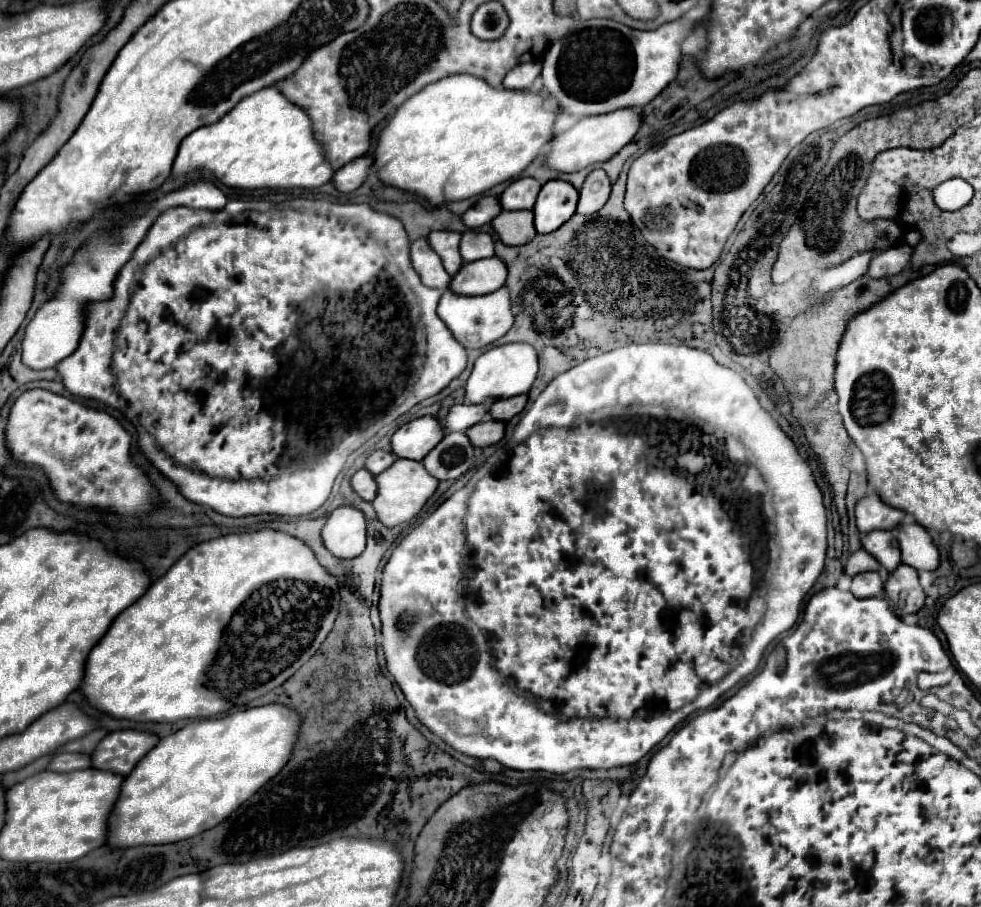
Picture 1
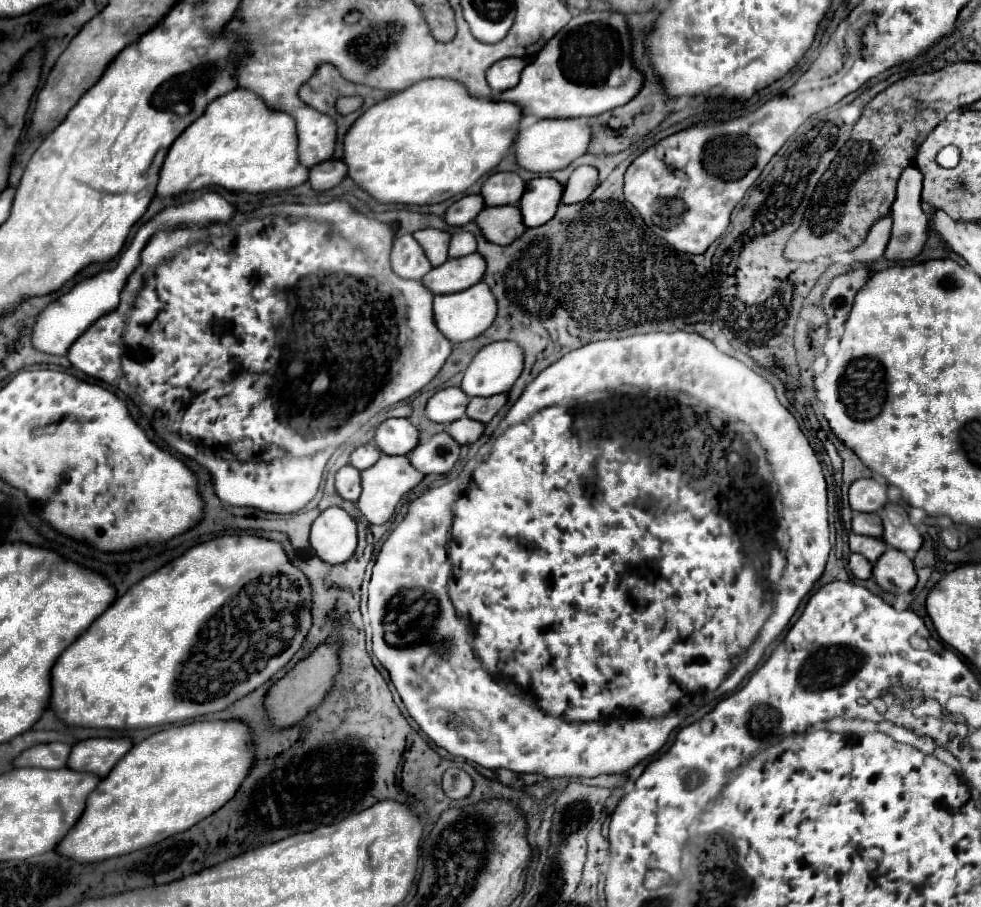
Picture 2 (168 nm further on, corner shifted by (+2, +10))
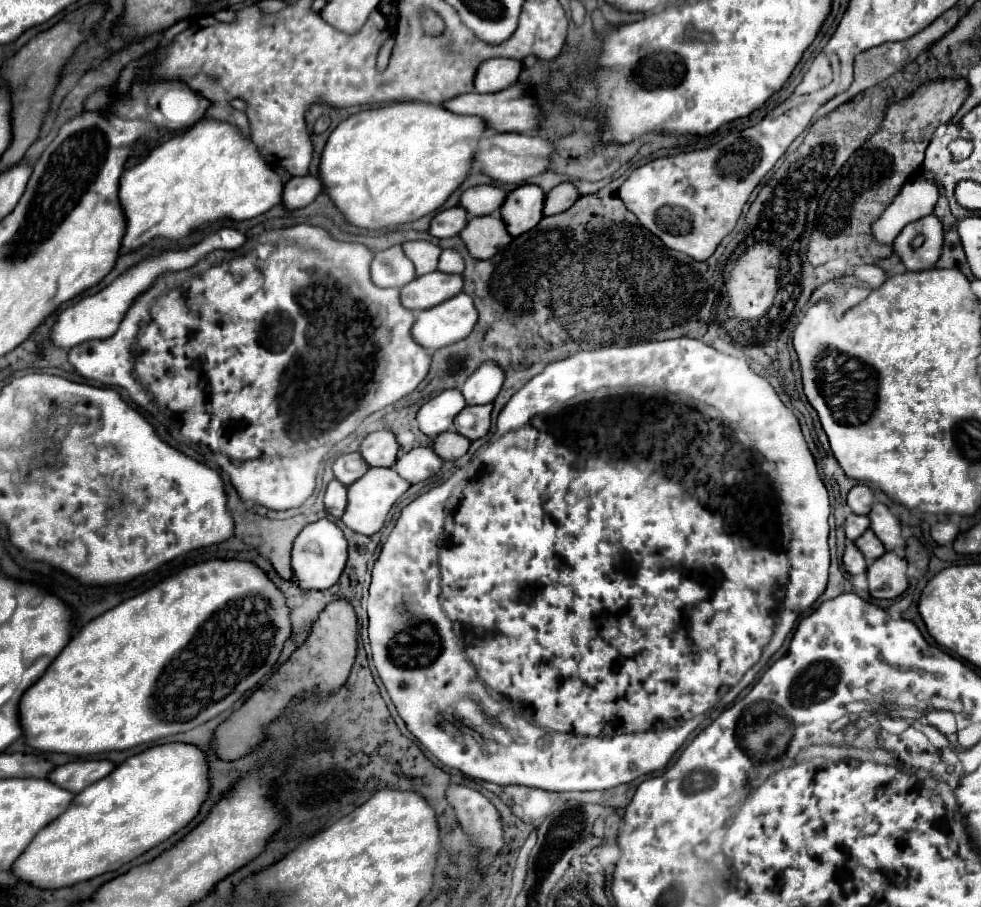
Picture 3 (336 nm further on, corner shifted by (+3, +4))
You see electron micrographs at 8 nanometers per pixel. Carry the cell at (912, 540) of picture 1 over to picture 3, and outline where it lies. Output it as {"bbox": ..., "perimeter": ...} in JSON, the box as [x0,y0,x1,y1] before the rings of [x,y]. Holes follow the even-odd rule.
{"bbox":[868,504,906,552],"perimeter":[[[874,504],[874,510],[868,514],[870,516],[870,528],[872,532],[882,540],[884,548],[892,552],[894,548],[906,548],[906,540],[902,538],[902,526],[896,516],[888,512],[884,504]]]}

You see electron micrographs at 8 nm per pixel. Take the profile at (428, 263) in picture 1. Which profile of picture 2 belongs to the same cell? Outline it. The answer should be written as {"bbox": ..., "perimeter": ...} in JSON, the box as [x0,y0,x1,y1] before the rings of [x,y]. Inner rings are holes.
{"bbox":[389,234,433,280],"perimeter":[[[405,234],[393,240],[389,260],[391,260],[393,272],[407,280],[421,280],[433,268],[411,234]]]}

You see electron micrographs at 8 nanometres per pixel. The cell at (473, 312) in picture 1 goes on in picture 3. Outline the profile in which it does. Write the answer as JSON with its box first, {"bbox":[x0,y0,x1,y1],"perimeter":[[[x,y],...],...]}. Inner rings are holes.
{"bbox":[414,292,478,350],"perimeter":[[[464,292],[428,310],[418,310],[416,316],[414,340],[430,350],[466,340],[478,322],[474,300]]]}

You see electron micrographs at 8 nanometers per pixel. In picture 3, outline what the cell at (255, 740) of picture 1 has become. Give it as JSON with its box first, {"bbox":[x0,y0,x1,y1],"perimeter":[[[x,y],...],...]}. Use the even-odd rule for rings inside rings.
{"bbox":[14,742,210,888],"perimeter":[[[170,742],[146,748],[116,766],[104,780],[98,780],[94,786],[82,790],[82,794],[74,798],[74,804],[70,804],[70,808],[58,816],[54,824],[48,824],[44,832],[32,840],[30,848],[18,858],[18,864],[14,864],[14,870],[20,876],[26,876],[26,880],[42,884],[42,888],[72,886],[104,872],[114,872],[188,826],[198,816],[210,790],[210,766],[206,754],[198,746]]]}

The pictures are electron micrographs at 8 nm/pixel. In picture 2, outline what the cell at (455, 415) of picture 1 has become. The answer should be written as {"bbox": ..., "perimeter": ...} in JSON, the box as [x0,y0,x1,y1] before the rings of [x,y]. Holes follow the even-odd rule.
{"bbox":[425,386,469,424],"perimeter":[[[449,386],[449,388],[437,390],[429,398],[425,412],[431,422],[445,424],[445,422],[455,422],[457,418],[463,418],[467,404],[469,404],[469,396],[463,394],[461,388]]]}

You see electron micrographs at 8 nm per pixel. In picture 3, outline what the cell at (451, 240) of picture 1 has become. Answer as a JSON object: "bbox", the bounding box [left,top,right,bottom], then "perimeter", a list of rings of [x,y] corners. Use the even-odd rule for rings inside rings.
{"bbox":[402,240,442,276],"perimeter":[[[416,240],[416,242],[406,242],[402,248],[406,256],[414,262],[418,276],[434,272],[438,268],[438,258],[442,252],[440,246],[426,242],[426,240]]]}

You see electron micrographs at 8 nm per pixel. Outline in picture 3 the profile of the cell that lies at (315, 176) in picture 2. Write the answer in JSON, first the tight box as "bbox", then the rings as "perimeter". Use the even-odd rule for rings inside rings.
{"bbox":[282,176,324,208],"perimeter":[[[302,176],[302,178],[290,178],[286,182],[284,194],[282,194],[282,202],[288,208],[304,208],[310,202],[314,202],[314,198],[324,190],[322,180],[318,176]]]}

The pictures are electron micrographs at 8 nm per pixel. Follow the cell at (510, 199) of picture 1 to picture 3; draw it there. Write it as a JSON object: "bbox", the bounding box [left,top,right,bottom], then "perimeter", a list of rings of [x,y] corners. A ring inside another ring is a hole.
{"bbox":[460,184,508,218],"perimeter":[[[484,184],[484,186],[468,188],[462,194],[460,204],[466,208],[468,216],[472,216],[472,218],[474,216],[486,216],[486,214],[498,212],[502,208],[506,196],[508,196],[506,190],[492,186],[492,184]]]}

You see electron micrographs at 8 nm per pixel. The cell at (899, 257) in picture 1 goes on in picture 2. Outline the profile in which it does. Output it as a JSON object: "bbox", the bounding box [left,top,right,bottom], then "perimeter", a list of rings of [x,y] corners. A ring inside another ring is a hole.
{"bbox":[885,166,929,260],"perimeter":[[[909,166],[899,180],[899,188],[897,188],[897,198],[891,206],[891,214],[893,214],[893,234],[891,234],[891,242],[885,250],[885,258],[887,260],[913,260],[921,254],[927,236],[929,236],[929,218],[927,214],[921,210],[921,191],[923,176],[917,168]]]}

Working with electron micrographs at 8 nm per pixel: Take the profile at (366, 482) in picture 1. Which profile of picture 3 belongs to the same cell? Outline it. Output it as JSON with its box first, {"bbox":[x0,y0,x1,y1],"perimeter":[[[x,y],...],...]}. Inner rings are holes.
{"bbox":[324,480,348,518],"perimeter":[[[332,480],[326,488],[326,496],[324,496],[324,504],[326,504],[326,510],[328,514],[340,518],[346,510],[346,504],[348,504],[348,488],[338,482],[338,480]]]}

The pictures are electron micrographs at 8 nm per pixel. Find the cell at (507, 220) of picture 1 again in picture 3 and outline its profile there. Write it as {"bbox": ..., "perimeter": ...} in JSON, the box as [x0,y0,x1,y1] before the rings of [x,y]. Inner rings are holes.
{"bbox":[460,214,512,260],"perimeter":[[[500,214],[472,218],[460,232],[460,238],[466,242],[470,254],[478,260],[488,260],[512,242],[512,236],[506,232],[506,224]]]}

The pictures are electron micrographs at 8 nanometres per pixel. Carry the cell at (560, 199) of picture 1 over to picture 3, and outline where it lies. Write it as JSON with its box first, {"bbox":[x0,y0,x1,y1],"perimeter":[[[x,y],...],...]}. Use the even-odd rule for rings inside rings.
{"bbox":[502,184,546,236],"perimeter":[[[524,184],[512,190],[502,204],[502,220],[506,222],[506,228],[510,236],[520,236],[522,232],[532,230],[542,218],[544,218],[544,200],[546,194],[540,186]]]}

